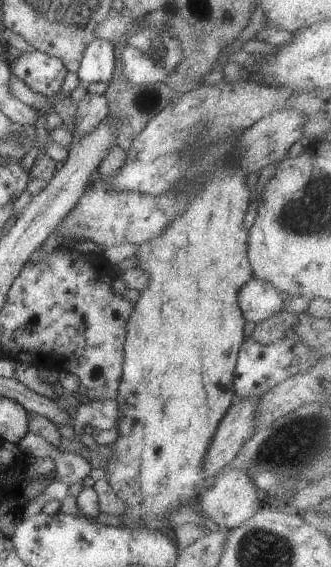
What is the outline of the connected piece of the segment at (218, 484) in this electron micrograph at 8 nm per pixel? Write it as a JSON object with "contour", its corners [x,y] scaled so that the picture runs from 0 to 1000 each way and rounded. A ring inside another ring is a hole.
{"contour":[[[695,820],[698,831],[671,832],[665,831],[656,836],[656,841],[647,843],[644,854],[637,859],[607,871],[595,892],[601,899],[613,903],[631,915],[644,917],[665,933],[710,933],[722,929],[734,921],[761,914],[773,903],[789,898],[789,887],[782,884],[782,871],[776,861],[770,861],[770,850],[758,836],[725,825],[701,825]]]}

